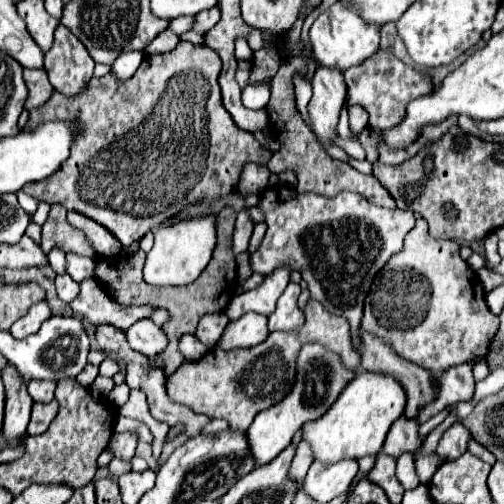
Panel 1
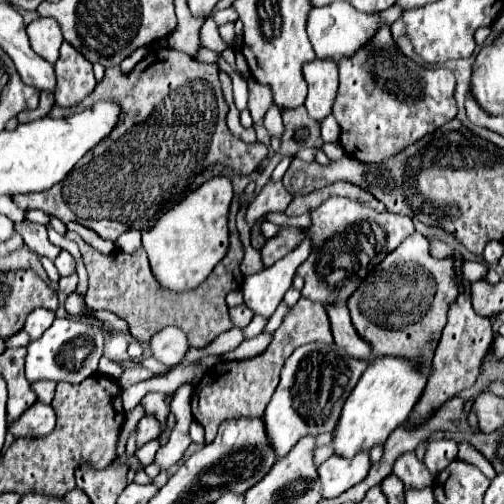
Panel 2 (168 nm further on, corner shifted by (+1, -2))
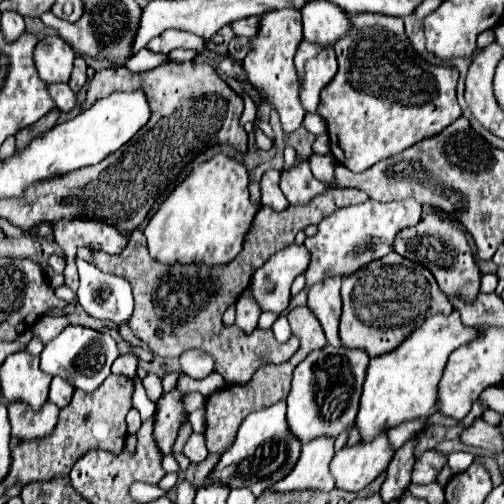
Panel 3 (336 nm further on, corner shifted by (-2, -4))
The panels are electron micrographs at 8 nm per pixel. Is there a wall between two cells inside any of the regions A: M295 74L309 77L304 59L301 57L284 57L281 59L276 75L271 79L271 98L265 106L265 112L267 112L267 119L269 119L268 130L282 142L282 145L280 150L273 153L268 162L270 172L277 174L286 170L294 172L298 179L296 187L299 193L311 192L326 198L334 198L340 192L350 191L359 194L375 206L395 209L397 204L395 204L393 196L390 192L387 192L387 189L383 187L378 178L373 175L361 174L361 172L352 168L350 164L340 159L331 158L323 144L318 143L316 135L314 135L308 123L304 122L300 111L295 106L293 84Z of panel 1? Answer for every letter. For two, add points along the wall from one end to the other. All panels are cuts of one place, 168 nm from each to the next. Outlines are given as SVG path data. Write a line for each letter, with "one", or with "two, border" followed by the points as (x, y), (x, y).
A: one

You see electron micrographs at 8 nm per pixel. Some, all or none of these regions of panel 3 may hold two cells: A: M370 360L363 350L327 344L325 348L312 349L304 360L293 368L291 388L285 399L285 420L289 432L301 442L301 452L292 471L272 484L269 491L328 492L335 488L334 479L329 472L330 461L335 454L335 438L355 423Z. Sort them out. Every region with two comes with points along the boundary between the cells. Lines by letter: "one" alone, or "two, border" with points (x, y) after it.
A: two, border (334, 438), (328, 435), (321, 435), (301, 445)

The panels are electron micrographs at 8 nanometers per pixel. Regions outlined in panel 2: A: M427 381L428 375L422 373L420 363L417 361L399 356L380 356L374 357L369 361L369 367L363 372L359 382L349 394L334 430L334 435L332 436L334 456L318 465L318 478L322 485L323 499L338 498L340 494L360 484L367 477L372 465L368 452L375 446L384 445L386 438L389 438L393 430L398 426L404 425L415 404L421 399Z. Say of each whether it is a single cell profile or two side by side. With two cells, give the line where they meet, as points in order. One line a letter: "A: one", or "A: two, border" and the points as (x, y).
A: two, border (367, 453), (357, 452), (351, 457), (334, 454)

